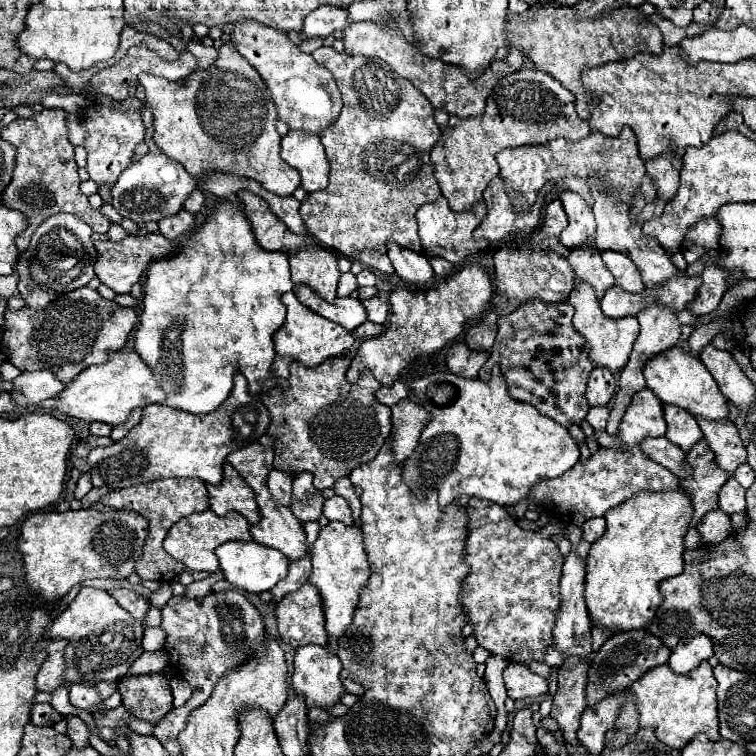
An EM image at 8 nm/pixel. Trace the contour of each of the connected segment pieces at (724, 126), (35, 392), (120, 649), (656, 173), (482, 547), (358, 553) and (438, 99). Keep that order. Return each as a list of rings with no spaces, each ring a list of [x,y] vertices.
[[[731,112],[727,118],[723,118],[717,126],[715,126],[715,134],[719,136],[719,134],[725,134],[725,132],[729,132],[729,130],[739,130],[741,128],[741,116],[737,114],[737,112]]]
[[[37,370],[37,372],[21,372],[15,380],[13,380],[13,400],[19,406],[29,406],[29,404],[39,404],[41,400],[53,398],[55,394],[59,394],[65,384],[59,382],[59,378],[55,378],[55,374],[51,370]]]
[[[83,586],[79,590],[69,608],[53,620],[45,636],[53,640],[67,640],[63,672],[63,684],[67,686],[71,686],[73,682],[117,682],[127,674],[129,666],[143,654],[143,626],[133,620],[131,614],[123,610],[109,592],[89,586]]]
[[[671,154],[667,156],[659,156],[655,160],[645,162],[647,168],[647,176],[651,178],[653,186],[657,188],[657,196],[661,196],[661,200],[669,202],[679,188],[679,170],[681,170],[681,162],[677,158],[673,158]]]
[[[477,498],[469,500],[467,516],[469,534],[465,540],[465,562],[471,566],[471,572],[463,582],[459,604],[473,624],[473,636],[477,638],[479,646],[483,646],[489,654],[499,654],[509,662],[541,660],[545,650],[551,646],[551,630],[559,610],[559,578],[563,556],[559,554],[559,548],[551,540],[551,536],[559,532],[561,524],[547,524],[539,532],[523,530],[519,528],[517,520],[507,514],[505,508],[495,502]]]
[[[329,522],[325,528],[321,528],[321,534],[313,544],[311,562],[313,572],[309,576],[309,582],[317,588],[323,600],[325,630],[329,634],[327,648],[331,650],[331,654],[337,654],[337,638],[351,624],[355,606],[359,602],[359,594],[369,580],[369,562],[363,550],[361,530],[357,526],[345,526],[343,522]]]
[[[353,22],[343,30],[343,42],[347,54],[359,54],[367,58],[381,58],[385,60],[401,78],[407,78],[437,110],[445,110],[451,116],[457,118],[471,118],[481,116],[485,112],[486,101],[489,96],[487,86],[483,86],[483,78],[477,78],[471,82],[463,70],[457,66],[445,64],[441,60],[433,60],[423,56],[415,46],[411,46],[399,30],[387,26],[387,24],[375,24],[375,22]]]

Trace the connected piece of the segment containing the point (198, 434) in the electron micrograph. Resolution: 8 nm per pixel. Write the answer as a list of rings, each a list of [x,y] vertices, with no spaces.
[[[235,374],[235,386],[231,396],[211,414],[205,416],[195,416],[189,412],[181,412],[181,410],[173,410],[161,404],[151,404],[147,408],[143,408],[143,416],[141,422],[129,430],[129,434],[125,438],[121,438],[119,442],[113,442],[107,448],[95,448],[89,454],[89,466],[91,466],[91,484],[95,488],[107,486],[111,490],[119,490],[119,488],[127,488],[127,486],[139,486],[139,484],[147,484],[147,482],[155,482],[161,478],[199,478],[205,484],[219,484],[223,478],[223,462],[227,458],[227,454],[241,450],[243,446],[247,446],[249,442],[257,442],[265,430],[269,426],[269,412],[263,406],[263,402],[259,398],[253,400],[253,396],[249,394],[247,388],[247,380],[243,374]]]

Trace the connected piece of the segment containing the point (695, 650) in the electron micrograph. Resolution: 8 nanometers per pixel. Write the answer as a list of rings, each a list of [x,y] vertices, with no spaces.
[[[693,636],[689,640],[679,642],[669,656],[669,668],[675,674],[687,674],[695,670],[703,660],[709,660],[713,656],[713,642],[707,636]]]

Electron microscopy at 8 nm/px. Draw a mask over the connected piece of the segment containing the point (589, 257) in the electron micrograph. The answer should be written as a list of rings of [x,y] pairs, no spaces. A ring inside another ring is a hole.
[[[593,242],[571,250],[569,264],[571,264],[573,272],[575,272],[575,280],[577,282],[587,282],[589,286],[593,286],[599,300],[603,298],[605,290],[615,284],[613,274],[603,264],[601,252],[595,248]]]

